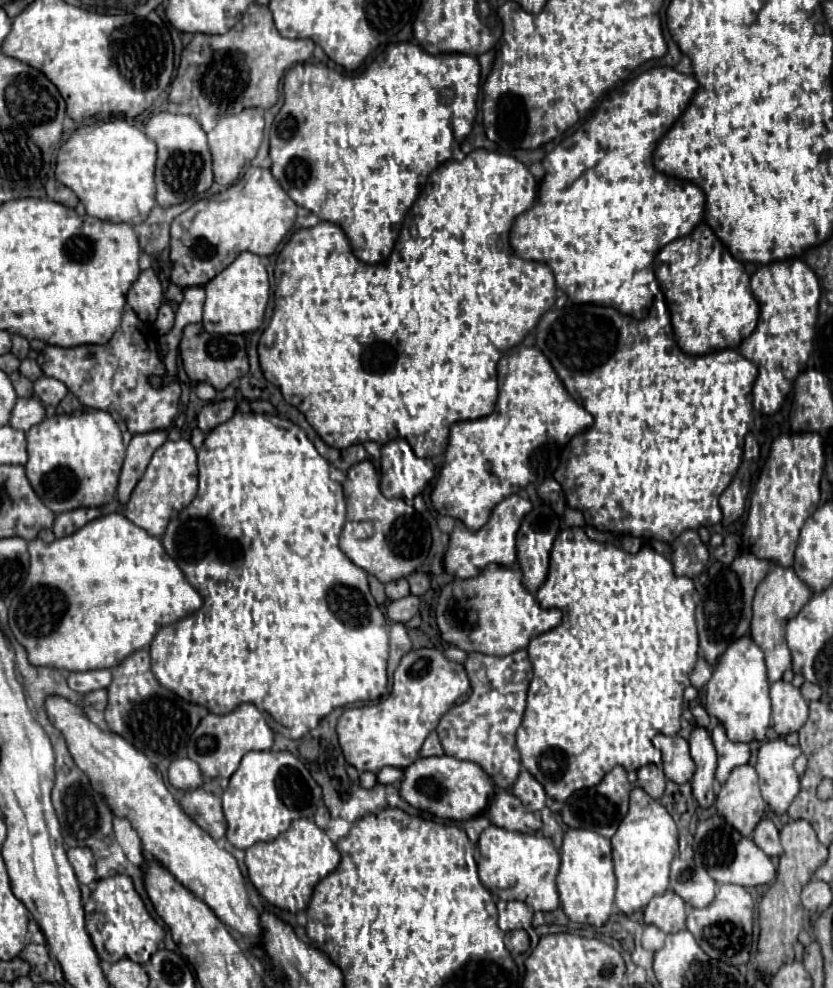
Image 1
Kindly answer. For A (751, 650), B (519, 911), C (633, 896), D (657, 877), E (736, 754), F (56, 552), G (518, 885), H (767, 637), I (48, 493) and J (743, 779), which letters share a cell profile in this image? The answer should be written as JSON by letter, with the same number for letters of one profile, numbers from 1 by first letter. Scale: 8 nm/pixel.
{"A":1,"B":2,"C":3,"D":3,"E":4,"F":5,"G":6,"H":7,"I":8,"J":9}

